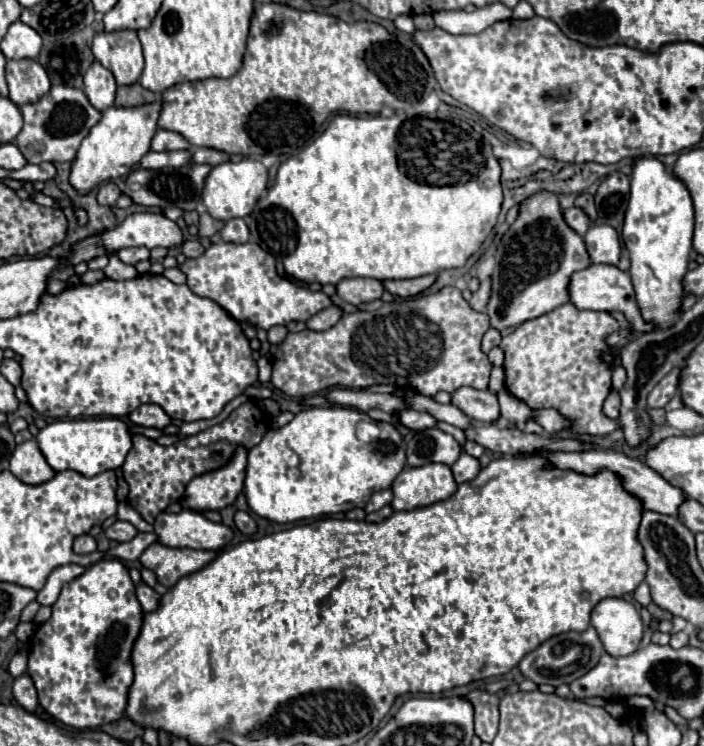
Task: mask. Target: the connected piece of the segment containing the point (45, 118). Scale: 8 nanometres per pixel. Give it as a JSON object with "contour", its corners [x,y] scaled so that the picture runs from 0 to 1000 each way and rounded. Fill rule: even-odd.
{"contour":[[[75,115],[70,129],[61,129],[53,139],[30,142],[30,153],[36,161],[33,174],[24,182],[24,198],[36,209],[41,220],[58,217],[101,217],[109,206],[112,193],[129,177],[129,172],[143,161],[143,150],[132,145],[124,131],[109,129],[112,121],[98,115]],[[84,121],[84,126],[78,126]],[[92,121],[92,126],[89,126]],[[107,123],[107,126],[104,126]]]}

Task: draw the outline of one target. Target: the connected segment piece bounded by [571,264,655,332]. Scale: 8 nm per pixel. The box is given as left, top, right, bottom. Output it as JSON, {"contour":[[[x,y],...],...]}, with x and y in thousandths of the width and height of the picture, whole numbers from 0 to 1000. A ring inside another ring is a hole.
{"contour":[[[842,354],[834,362],[817,365],[811,373],[811,405],[820,413],[831,413],[831,416],[885,418],[891,432],[896,434],[896,440],[902,440],[903,445],[926,445],[930,441],[928,434],[916,432],[908,421],[908,410],[905,410],[902,391],[896,383],[893,365],[885,365],[871,354]]]}

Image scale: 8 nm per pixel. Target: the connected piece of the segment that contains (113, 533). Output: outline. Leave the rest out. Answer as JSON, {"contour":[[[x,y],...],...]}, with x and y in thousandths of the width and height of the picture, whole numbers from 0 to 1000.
{"contour":[[[166,697],[161,705],[155,705],[149,710],[149,718],[163,727],[183,727],[192,721],[192,716],[195,716],[195,708],[183,700],[175,700],[175,697]]]}

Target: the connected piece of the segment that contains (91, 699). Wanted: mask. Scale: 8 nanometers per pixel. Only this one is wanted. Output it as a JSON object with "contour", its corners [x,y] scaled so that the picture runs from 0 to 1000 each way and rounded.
{"contour":[[[158,748],[158,751],[141,751],[138,756],[129,756],[124,761],[121,769],[115,769],[109,777],[92,783],[92,788],[87,791],[87,799],[84,804],[75,810],[75,823],[72,828],[58,836],[50,847],[50,853],[44,855],[44,866],[41,866],[41,903],[44,909],[50,912],[50,920],[53,920],[53,928],[55,928],[55,944],[64,949],[67,957],[72,957],[78,965],[89,968],[92,973],[101,973],[101,976],[109,976],[109,979],[129,979],[129,976],[143,976],[146,971],[158,971],[163,965],[169,965],[175,960],[175,952],[178,952],[178,944],[180,944],[180,925],[183,925],[183,917],[189,914],[189,893],[186,893],[186,871],[189,871],[189,861],[192,855],[197,853],[197,845],[200,845],[200,834],[203,834],[203,818],[200,818],[200,810],[192,799],[192,783],[189,777],[183,775],[183,767],[180,761],[166,751],[166,748]]]}

